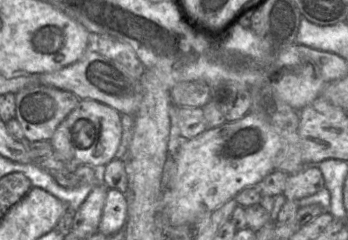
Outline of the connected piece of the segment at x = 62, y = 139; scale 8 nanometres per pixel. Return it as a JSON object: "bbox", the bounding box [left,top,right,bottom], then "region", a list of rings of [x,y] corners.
{"bbox":[49,99,122,169],"region":[[[85,99],[56,128],[49,140],[54,153],[96,169],[103,169],[115,158],[122,137],[121,113],[101,102]]]}

